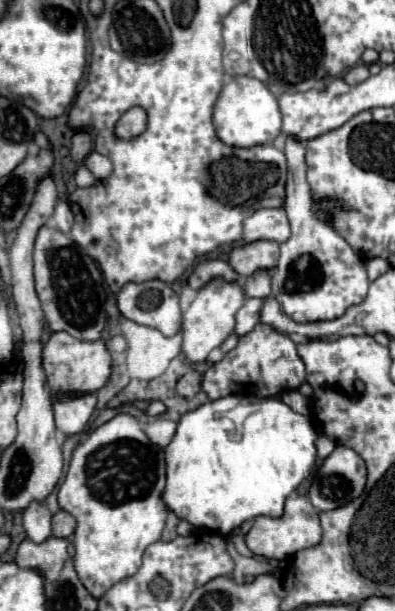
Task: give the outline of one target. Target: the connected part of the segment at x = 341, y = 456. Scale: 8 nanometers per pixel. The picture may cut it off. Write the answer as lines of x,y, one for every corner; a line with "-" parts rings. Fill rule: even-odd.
337,446
323,462
323,466
317,470
315,478
313,478
313,484
309,488
309,498
311,498
311,504
323,512
323,510
335,510
355,498
359,498
365,490
365,480
367,480
367,468
365,468
365,462
361,460
361,456
347,448
347,446

